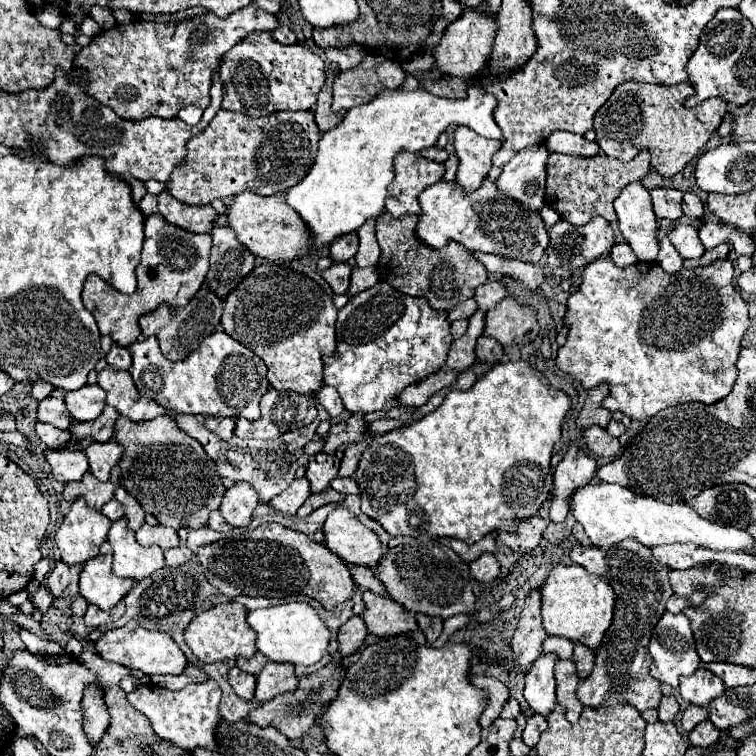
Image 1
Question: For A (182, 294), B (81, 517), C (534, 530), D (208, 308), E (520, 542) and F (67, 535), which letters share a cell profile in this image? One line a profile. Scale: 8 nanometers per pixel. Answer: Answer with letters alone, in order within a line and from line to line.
A
B F
C E
D

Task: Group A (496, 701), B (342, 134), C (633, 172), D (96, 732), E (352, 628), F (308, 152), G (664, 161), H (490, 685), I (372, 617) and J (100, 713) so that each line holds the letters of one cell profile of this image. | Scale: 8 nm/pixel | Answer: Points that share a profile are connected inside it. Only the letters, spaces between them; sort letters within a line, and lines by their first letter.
A H
B
C
D J
E
F
G
I

